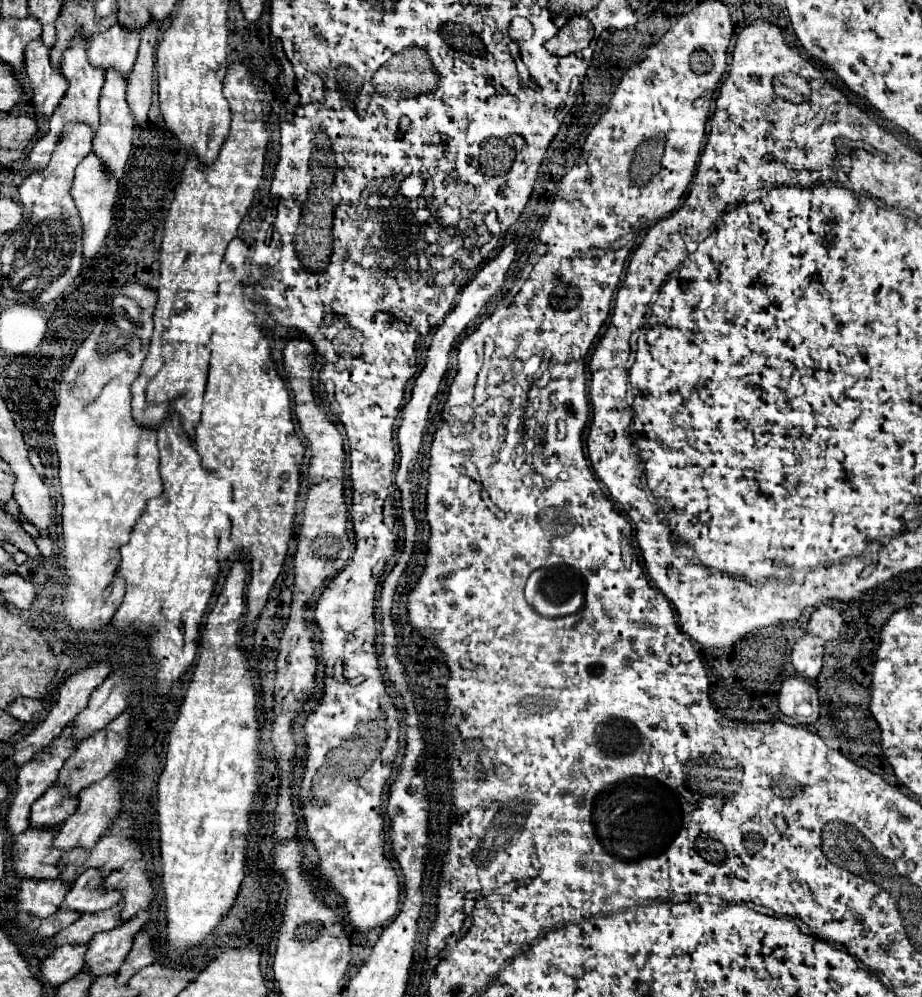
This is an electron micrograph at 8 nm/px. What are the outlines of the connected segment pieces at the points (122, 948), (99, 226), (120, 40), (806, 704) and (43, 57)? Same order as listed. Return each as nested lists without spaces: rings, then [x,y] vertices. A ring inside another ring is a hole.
[[[140,912],[132,920],[126,920],[122,926],[108,932],[100,932],[92,938],[86,952],[86,964],[90,966],[92,976],[104,976],[118,972],[120,964],[126,960],[132,950],[134,936],[150,920],[150,912]]]
[[[90,152],[76,168],[76,176],[74,176],[74,186],[72,186],[72,198],[76,202],[76,208],[80,212],[80,218],[82,218],[82,228],[84,228],[84,234],[82,234],[82,240],[84,240],[84,258],[92,258],[108,230],[110,230],[110,224],[112,224],[112,214],[114,214],[114,200],[116,200],[116,190],[118,190],[118,182],[116,178],[108,172],[108,168],[104,166],[104,162],[94,154]]]
[[[114,24],[106,32],[88,38],[88,58],[102,68],[116,66],[124,76],[130,74],[140,46],[140,32],[132,32]]]
[[[786,676],[778,690],[778,706],[798,724],[812,724],[818,720],[820,698],[814,684],[804,680],[802,676]]]
[[[32,40],[26,48],[24,48],[24,68],[26,68],[26,74],[30,78],[30,82],[36,84],[34,88],[34,106],[40,114],[44,114],[46,118],[52,116],[56,104],[62,100],[66,88],[68,88],[68,82],[66,78],[62,76],[62,72],[58,68],[52,68],[50,64],[50,50],[46,44],[42,44],[42,40]]]

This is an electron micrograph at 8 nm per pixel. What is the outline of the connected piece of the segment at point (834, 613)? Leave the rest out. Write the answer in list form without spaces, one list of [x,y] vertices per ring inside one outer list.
[[[830,604],[818,606],[808,622],[808,632],[820,636],[826,642],[836,640],[840,636],[840,628],[842,628],[842,614],[836,606]]]

